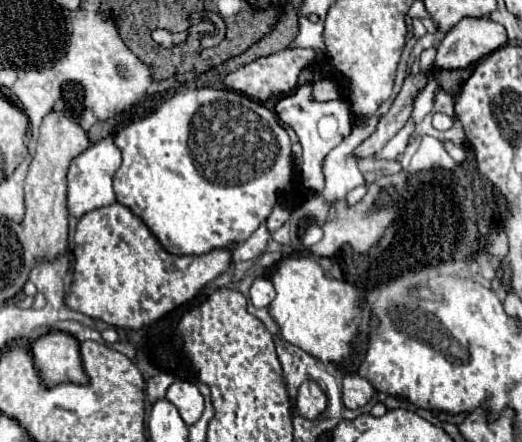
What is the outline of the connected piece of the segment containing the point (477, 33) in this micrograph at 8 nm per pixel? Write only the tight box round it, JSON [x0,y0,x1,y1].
[433,17,505,69]

